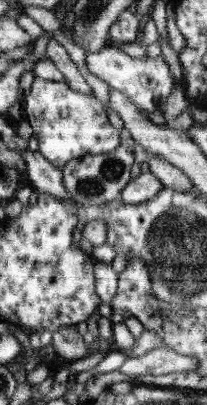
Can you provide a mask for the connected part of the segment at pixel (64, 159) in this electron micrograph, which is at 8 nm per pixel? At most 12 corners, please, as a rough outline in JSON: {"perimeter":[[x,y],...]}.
{"perimeter":[[35,75],[23,100],[39,153],[60,170],[114,152],[94,94]]}

